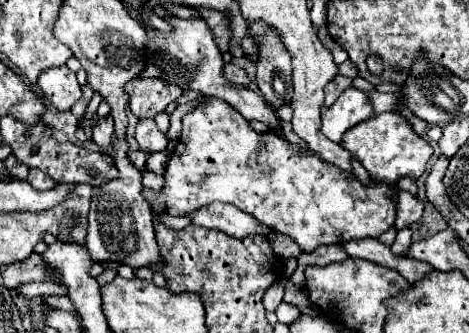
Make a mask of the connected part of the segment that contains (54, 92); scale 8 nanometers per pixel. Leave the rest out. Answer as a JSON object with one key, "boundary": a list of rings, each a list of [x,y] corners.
{"boundary":[[[66,65],[42,71],[38,77],[38,87],[58,111],[68,111],[82,97],[76,73],[72,73]]]}

